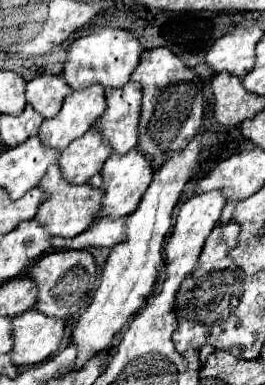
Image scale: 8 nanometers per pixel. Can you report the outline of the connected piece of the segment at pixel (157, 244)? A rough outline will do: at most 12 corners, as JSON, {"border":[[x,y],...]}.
{"border":[[203,135],[155,171],[93,303],[73,327],[81,369],[145,305]]}

